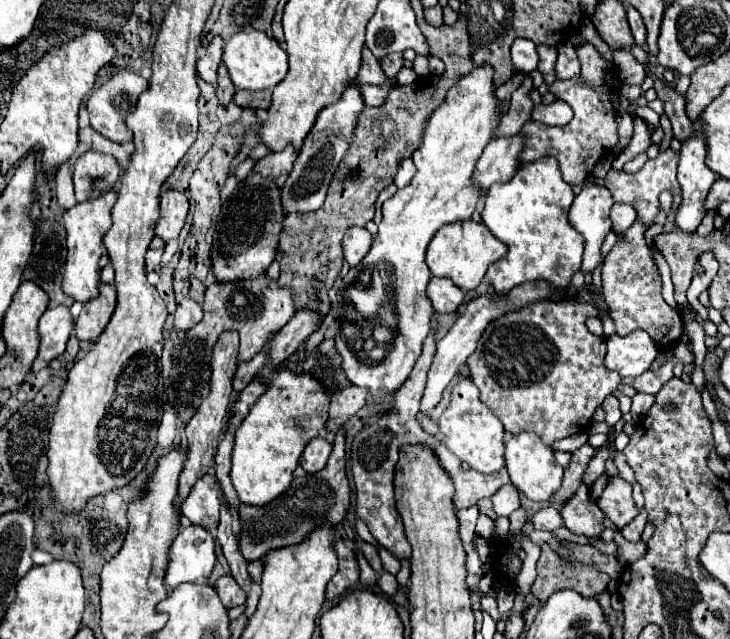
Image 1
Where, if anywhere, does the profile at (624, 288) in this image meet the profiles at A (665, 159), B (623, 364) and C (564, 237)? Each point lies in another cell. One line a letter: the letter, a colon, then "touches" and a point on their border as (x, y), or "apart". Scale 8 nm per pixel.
A: touches (642, 221)
B: touches (642, 331)
C: apart

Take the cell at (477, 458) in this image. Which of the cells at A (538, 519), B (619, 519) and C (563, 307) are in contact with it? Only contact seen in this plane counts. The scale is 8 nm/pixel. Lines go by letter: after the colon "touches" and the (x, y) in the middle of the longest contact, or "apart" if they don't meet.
A: apart
B: apart
C: touches (485, 404)

